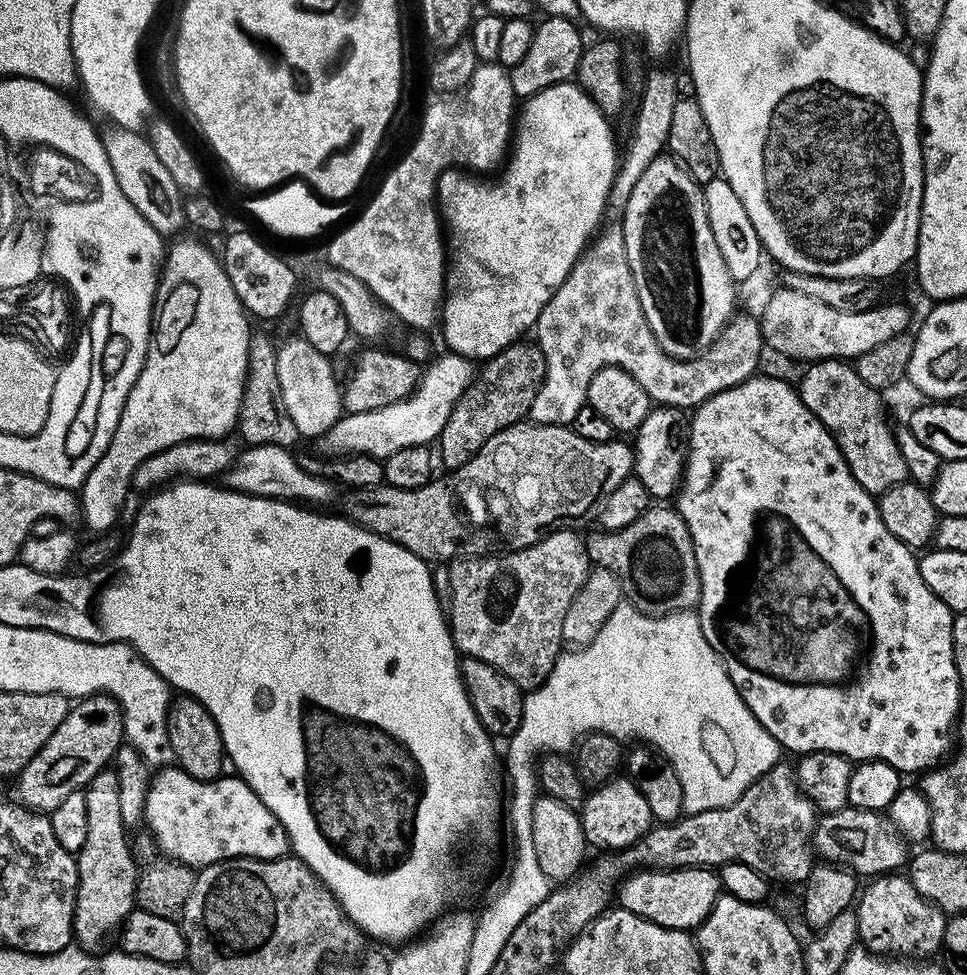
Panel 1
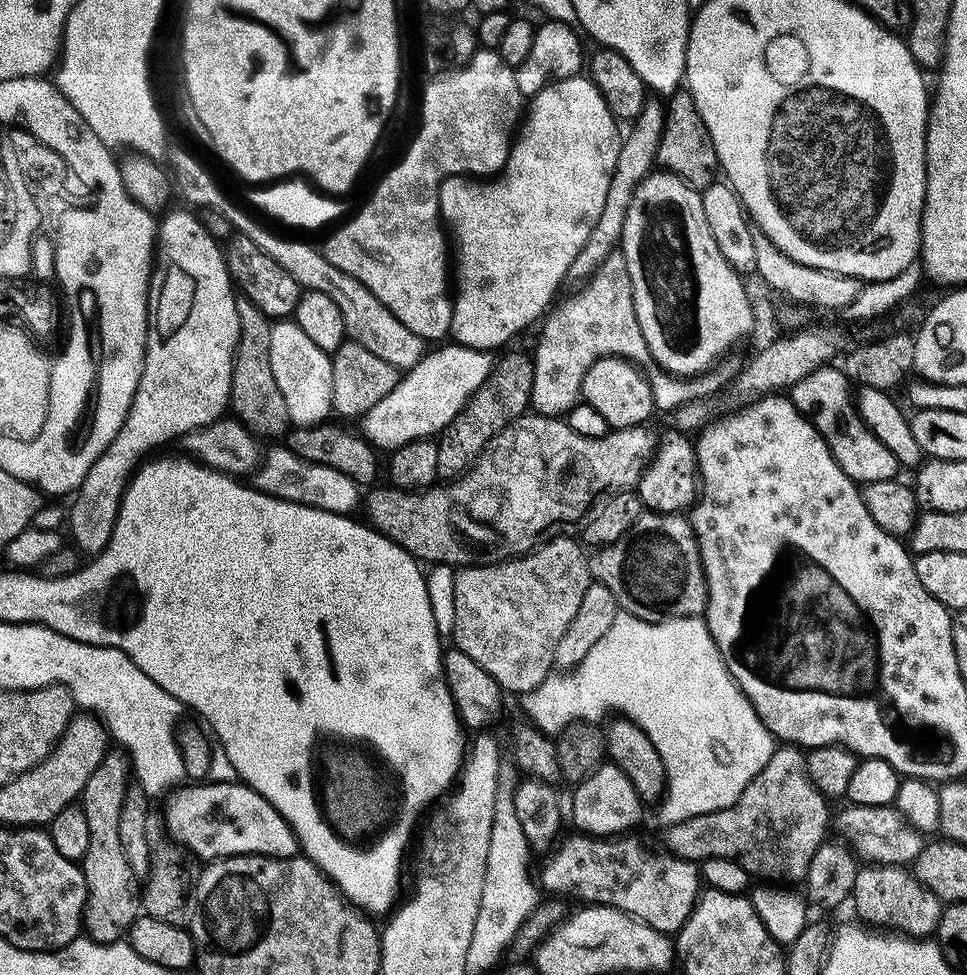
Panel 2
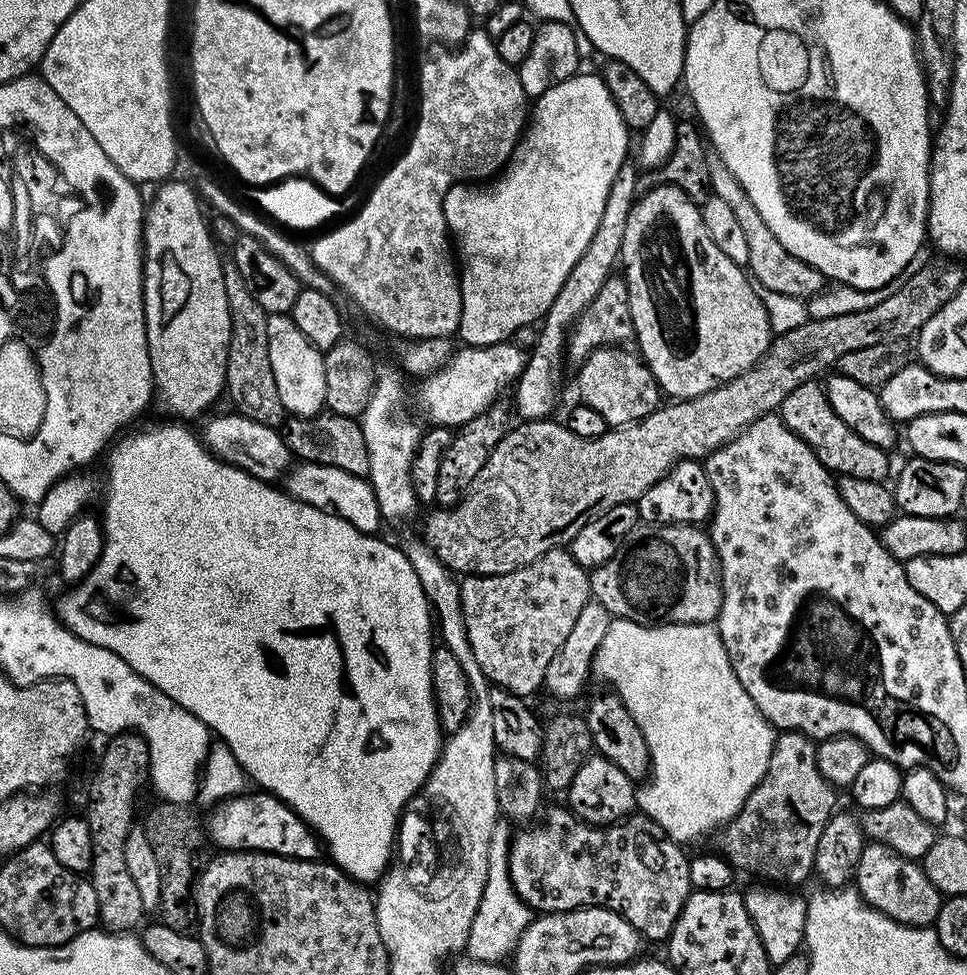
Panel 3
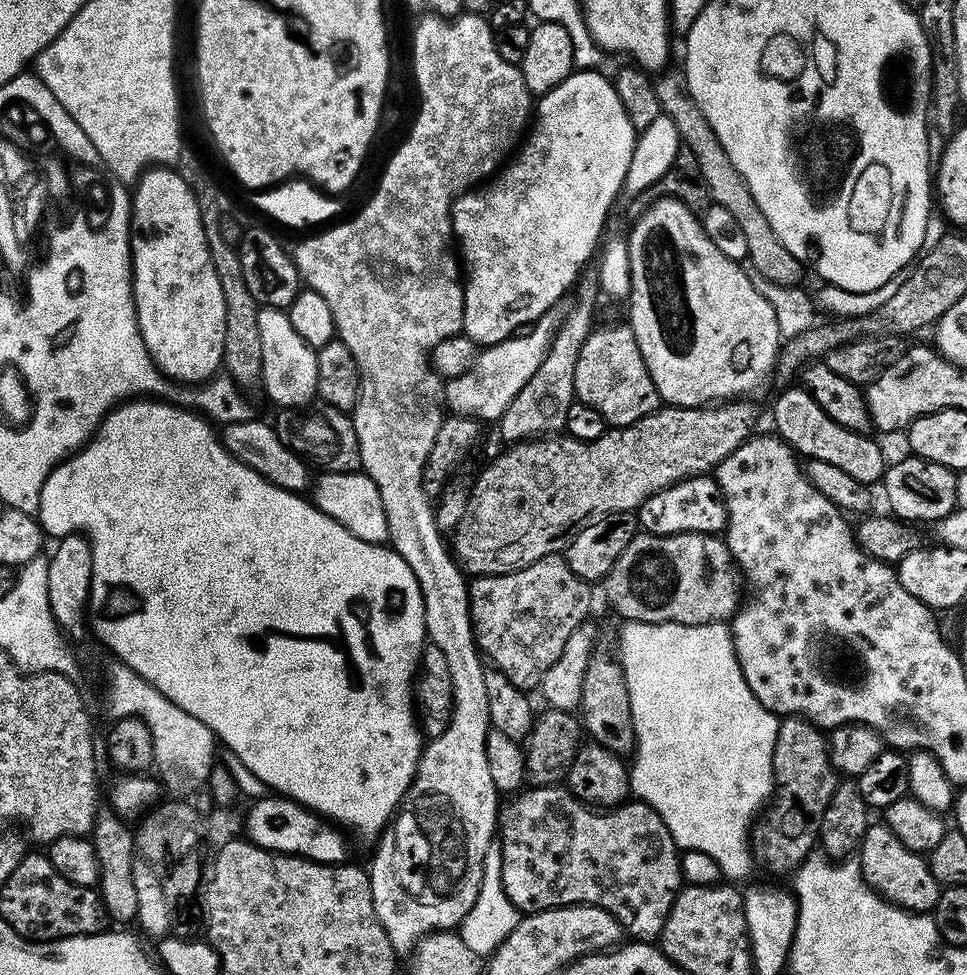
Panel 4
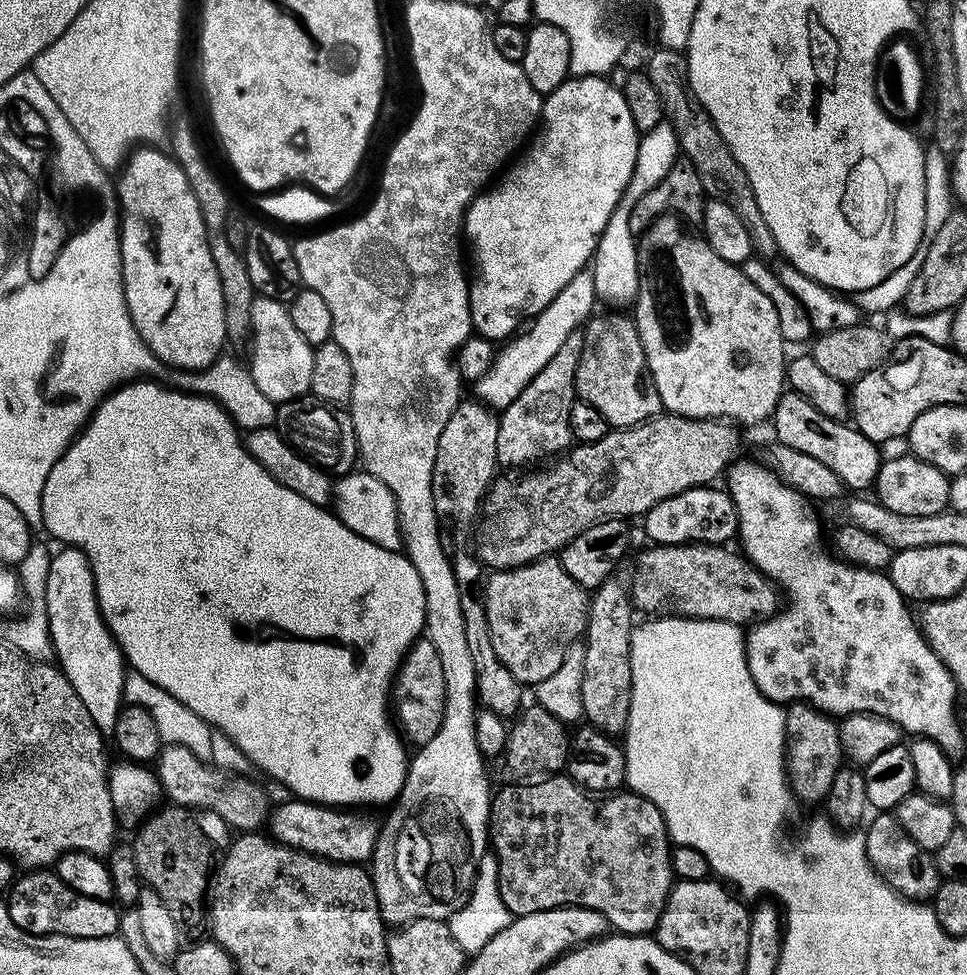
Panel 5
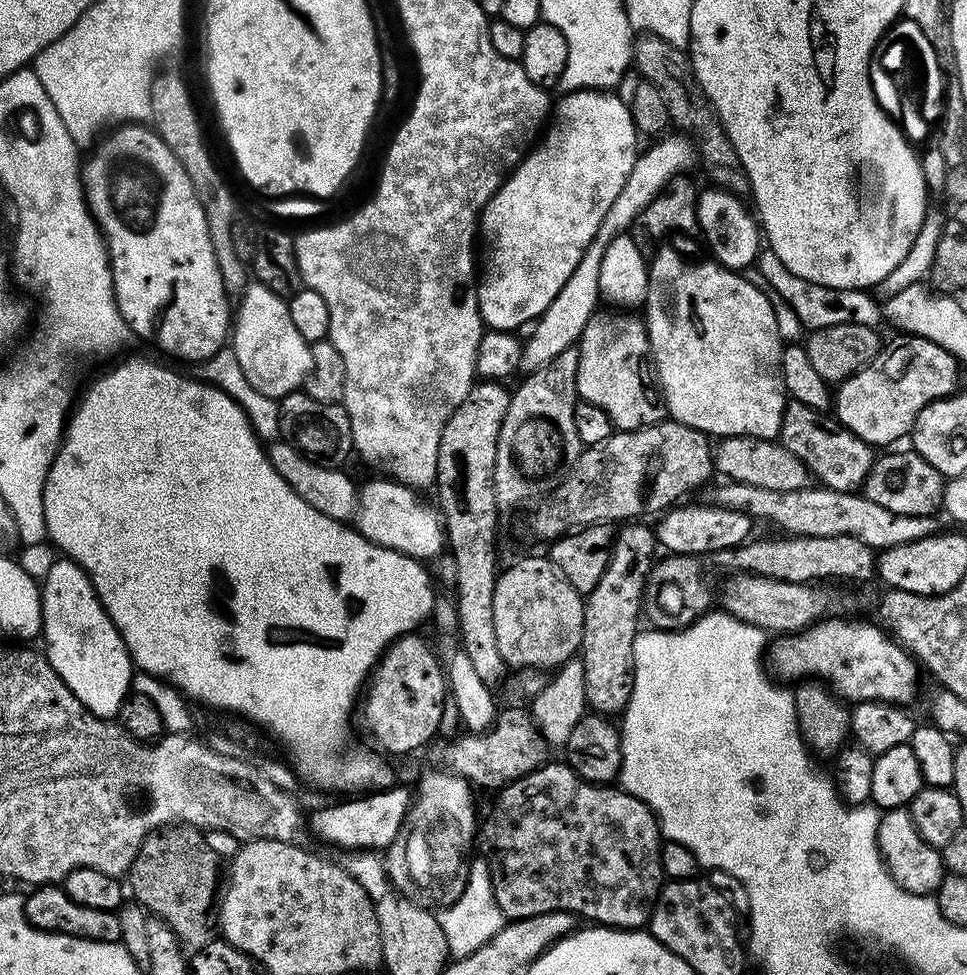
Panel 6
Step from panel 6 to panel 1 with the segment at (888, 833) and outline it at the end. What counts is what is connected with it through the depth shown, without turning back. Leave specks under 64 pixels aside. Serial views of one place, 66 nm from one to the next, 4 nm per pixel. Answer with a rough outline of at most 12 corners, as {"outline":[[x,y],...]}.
{"outline":[[904,874],[867,881],[858,940],[885,958],[932,958],[948,916]]}

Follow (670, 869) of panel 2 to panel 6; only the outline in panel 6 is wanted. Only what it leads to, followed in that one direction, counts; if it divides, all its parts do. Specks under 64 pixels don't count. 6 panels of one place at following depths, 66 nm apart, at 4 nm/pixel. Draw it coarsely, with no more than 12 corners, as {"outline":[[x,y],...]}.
{"outline":[[545,762],[478,828],[505,921],[640,930],[656,814]]}

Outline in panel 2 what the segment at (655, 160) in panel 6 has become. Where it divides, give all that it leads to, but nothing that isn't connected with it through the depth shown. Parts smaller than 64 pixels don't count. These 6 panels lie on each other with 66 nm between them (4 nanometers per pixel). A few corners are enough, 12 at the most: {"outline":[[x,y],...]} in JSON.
{"outline":[[425,351],[362,417],[395,450],[435,437],[491,374],[491,351]]}

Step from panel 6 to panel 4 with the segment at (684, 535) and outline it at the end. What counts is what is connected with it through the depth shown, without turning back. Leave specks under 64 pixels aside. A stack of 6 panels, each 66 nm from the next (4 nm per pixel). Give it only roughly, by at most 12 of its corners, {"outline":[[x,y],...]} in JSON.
{"outline":[[711,475],[688,476],[636,509],[639,527],[716,536],[728,526]]}

